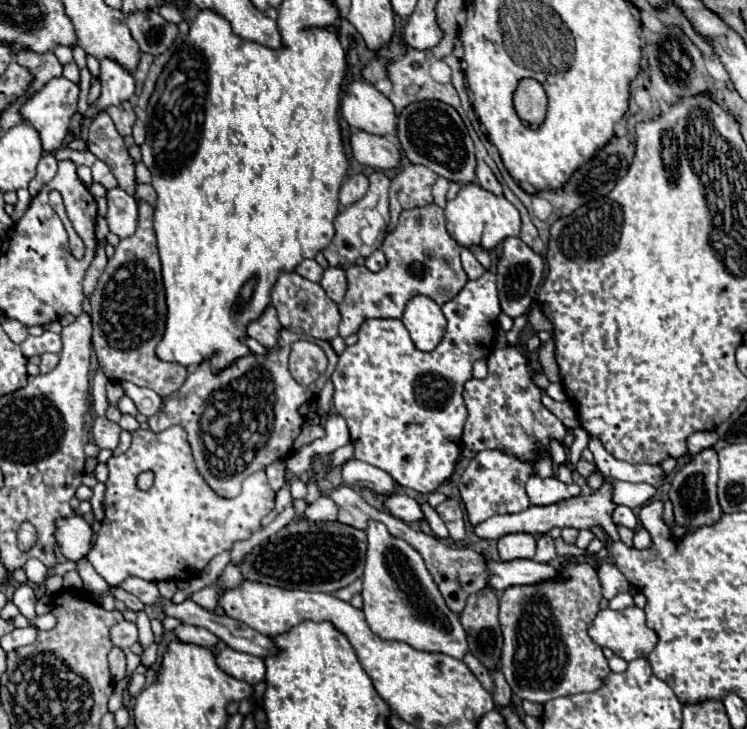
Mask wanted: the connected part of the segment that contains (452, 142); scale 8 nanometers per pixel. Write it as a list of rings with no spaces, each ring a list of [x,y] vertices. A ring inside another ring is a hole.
[[[417,101],[407,105],[399,115],[397,137],[411,163],[425,165],[437,175],[455,183],[475,181],[473,141],[467,133],[463,119],[451,105],[445,105],[439,101]]]

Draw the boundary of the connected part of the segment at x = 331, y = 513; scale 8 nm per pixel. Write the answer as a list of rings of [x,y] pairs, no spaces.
[[[321,495],[315,503],[311,503],[307,509],[305,509],[305,513],[303,513],[303,517],[305,519],[309,519],[309,521],[335,521],[335,515],[337,515],[337,507],[335,507],[335,503],[331,503],[331,499],[327,499],[325,495]]]

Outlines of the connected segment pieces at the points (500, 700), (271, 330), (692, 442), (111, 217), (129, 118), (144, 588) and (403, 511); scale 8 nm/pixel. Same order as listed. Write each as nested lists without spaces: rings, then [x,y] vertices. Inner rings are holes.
[[[499,667],[493,671],[493,679],[495,679],[495,695],[493,695],[495,697],[495,707],[507,705],[511,701],[511,687],[505,681],[503,671]]]
[[[269,305],[259,319],[249,321],[245,331],[249,337],[257,339],[263,347],[275,347],[275,339],[277,339],[277,331],[279,331],[279,321],[277,321],[277,313],[275,309]]]
[[[699,431],[693,433],[691,437],[687,437],[687,457],[697,455],[699,451],[715,445],[719,441],[719,435],[715,431]]]
[[[121,187],[107,191],[107,225],[117,237],[131,237],[137,227],[137,203]]]
[[[123,101],[121,105],[115,105],[115,107],[107,107],[105,113],[113,119],[113,123],[121,135],[129,135],[133,123],[137,121],[137,115],[129,101]]]
[[[129,577],[119,587],[125,589],[127,593],[133,593],[135,597],[139,597],[145,605],[157,605],[159,603],[159,591],[157,591],[157,585],[153,581]]]
[[[395,493],[391,497],[385,499],[385,505],[387,509],[401,521],[405,523],[417,523],[423,519],[423,511],[421,511],[421,505],[413,499],[413,497],[407,497],[407,495],[401,495],[401,493]]]

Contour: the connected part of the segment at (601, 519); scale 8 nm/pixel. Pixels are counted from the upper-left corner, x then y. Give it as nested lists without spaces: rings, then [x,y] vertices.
[[[603,481],[603,485],[593,491],[593,495],[589,497],[571,497],[571,499],[563,499],[559,503],[553,503],[553,505],[547,505],[547,507],[527,507],[525,511],[517,513],[517,515],[493,515],[491,519],[487,519],[485,523],[479,523],[475,527],[475,533],[483,539],[499,539],[507,533],[549,533],[553,527],[573,527],[573,529],[591,529],[591,527],[603,527],[605,533],[611,537],[611,541],[619,541],[619,533],[617,533],[617,527],[611,519],[613,511],[615,511],[617,503],[613,501],[613,485],[611,481]]]

